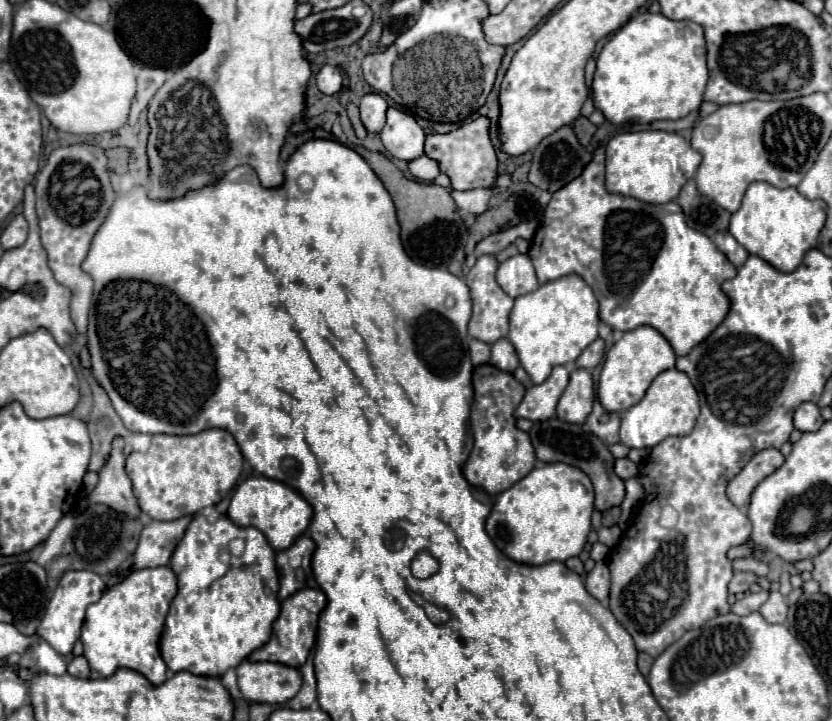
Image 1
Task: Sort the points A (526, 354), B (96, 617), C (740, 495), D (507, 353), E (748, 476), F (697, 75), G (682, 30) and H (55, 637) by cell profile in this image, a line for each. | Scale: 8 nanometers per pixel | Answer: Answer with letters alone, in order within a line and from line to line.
A
B
C E
D
F G
H

